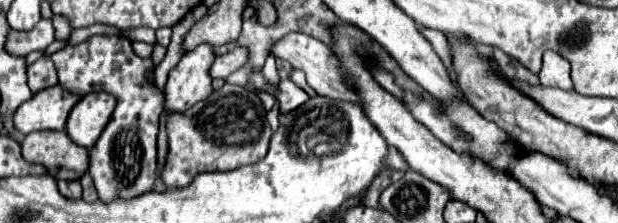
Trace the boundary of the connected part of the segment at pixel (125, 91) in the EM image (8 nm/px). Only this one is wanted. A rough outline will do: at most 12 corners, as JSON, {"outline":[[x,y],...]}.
{"outline":[[116,34],[50,58],[120,110],[90,150],[100,202],[150,192],[164,94]]}

